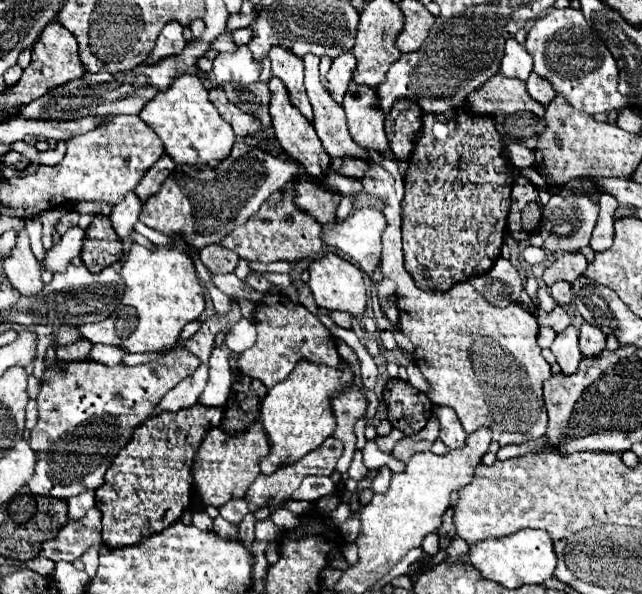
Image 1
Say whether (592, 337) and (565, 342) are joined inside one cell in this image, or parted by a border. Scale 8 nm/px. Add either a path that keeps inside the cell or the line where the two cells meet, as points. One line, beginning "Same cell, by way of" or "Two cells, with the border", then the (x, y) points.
Two cells, with the border (579, 330), (579, 346), (580, 351), (582, 352), (582, 357)

